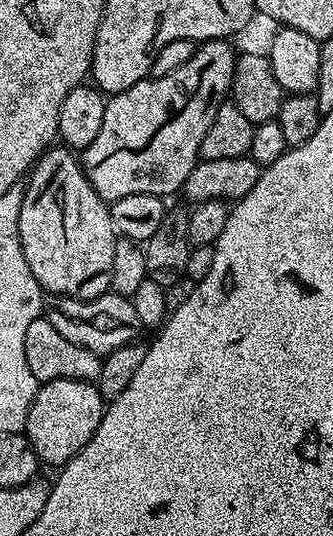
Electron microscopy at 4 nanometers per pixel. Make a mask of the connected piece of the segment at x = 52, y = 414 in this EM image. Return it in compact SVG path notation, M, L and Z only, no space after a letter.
M53 380L40 385L39 391L35 393L33 404L29 408L27 417L26 436L31 441L31 449L38 456L40 463L47 462L54 468L62 468L93 436L93 432L101 424L105 399L99 395L99 387L94 382L82 382L81 380Z

